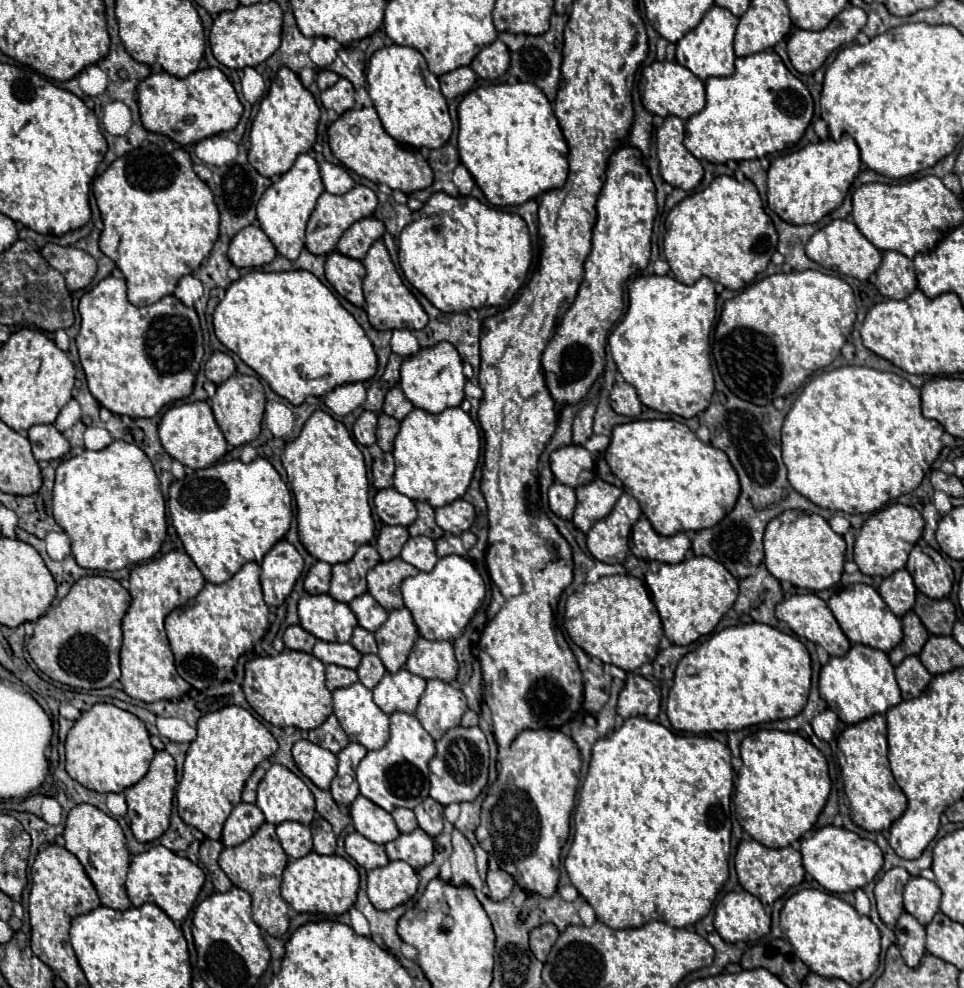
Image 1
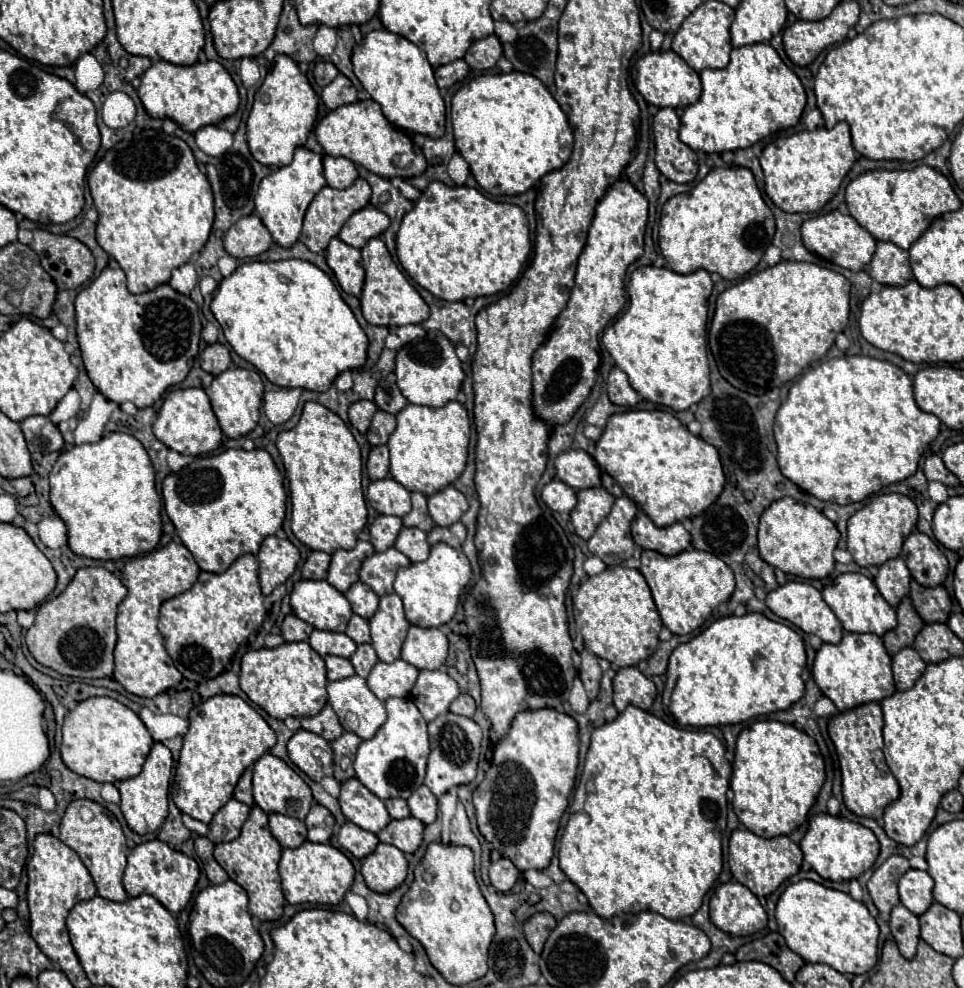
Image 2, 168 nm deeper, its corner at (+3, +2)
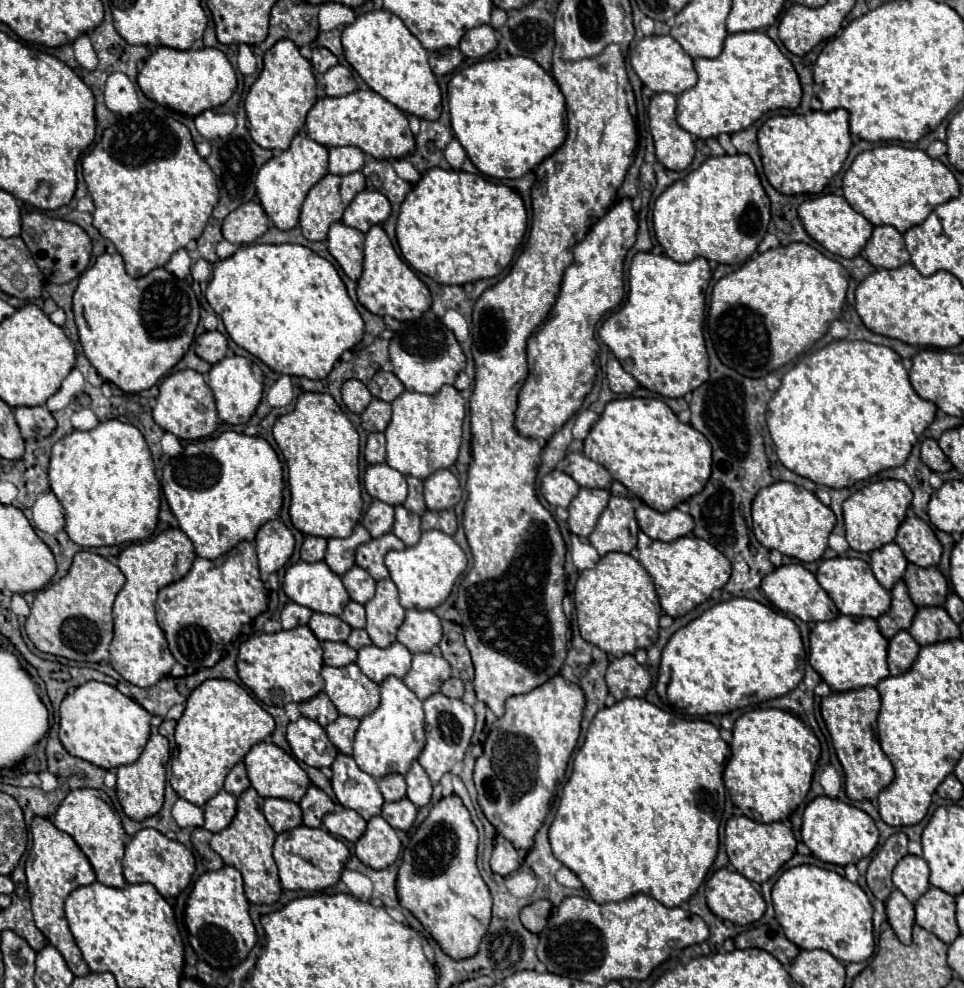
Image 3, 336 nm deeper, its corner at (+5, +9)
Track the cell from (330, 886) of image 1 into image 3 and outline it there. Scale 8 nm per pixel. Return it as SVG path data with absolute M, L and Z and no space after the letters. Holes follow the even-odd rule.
M298 826L294 830L282 832L274 844L274 860L278 864L280 882L284 890L306 890L306 892L322 892L340 882L342 870L350 858L350 850L342 840L328 834L322 828Z

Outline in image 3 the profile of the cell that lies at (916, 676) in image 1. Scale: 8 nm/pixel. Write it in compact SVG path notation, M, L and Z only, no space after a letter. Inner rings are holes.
M898 632L888 646L888 668L892 676L904 674L914 664L916 656L920 652L920 646L908 632Z

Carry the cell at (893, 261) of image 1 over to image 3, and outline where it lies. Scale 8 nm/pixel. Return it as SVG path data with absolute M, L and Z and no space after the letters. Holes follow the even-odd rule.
M876 226L864 248L864 254L874 268L892 270L910 262L904 236L894 226Z

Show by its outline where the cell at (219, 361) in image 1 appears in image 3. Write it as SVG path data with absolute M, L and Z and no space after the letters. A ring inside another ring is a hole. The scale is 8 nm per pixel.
M214 330L214 332L204 332L202 336L198 336L194 342L194 350L202 360L216 364L228 354L228 344L226 344L226 338Z

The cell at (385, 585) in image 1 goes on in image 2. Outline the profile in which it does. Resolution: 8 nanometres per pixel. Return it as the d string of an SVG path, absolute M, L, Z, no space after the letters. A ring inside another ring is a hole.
M394 547L382 553L374 553L362 561L360 581L372 587L372 591L380 597L392 593L392 583L400 565L410 565L410 559Z

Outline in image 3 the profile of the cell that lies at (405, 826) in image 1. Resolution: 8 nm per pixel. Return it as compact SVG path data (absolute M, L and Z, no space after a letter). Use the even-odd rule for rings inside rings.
M402 774L384 776L378 780L378 786L380 786L380 792L386 802L398 802L406 796L406 782L404 782Z

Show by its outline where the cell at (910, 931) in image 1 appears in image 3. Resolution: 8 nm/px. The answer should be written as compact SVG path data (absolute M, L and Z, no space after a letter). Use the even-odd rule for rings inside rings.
M894 890L886 900L886 914L898 940L902 944L910 944L914 926L914 904L900 890Z

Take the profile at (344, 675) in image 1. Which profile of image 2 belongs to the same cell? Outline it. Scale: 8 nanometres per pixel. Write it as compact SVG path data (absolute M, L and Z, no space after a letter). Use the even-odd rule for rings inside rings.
M326 655L326 657L324 657L324 661L326 661L326 669L328 669L326 677L328 677L330 681L344 679L344 677L350 677L350 675L354 675L354 673L356 673L356 671L354 671L354 667L352 667L352 663L350 663L350 659L346 659L346 657Z

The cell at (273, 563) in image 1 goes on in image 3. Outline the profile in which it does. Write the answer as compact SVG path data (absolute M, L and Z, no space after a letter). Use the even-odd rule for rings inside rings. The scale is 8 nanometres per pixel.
M270 520L258 530L256 553L264 582L272 572L278 572L280 568L286 566L294 548L294 536L280 520Z

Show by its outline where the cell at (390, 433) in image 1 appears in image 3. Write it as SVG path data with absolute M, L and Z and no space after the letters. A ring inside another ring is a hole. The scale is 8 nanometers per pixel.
M372 398L368 408L362 412L362 428L366 432L384 432L392 418L390 404L378 398Z

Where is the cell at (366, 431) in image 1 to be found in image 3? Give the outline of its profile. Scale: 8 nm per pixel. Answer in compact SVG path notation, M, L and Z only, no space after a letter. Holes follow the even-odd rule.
M348 380L342 386L342 400L344 400L344 404L346 404L348 410L352 410L354 414L362 414L364 408L370 404L372 396L370 396L368 388L362 382Z

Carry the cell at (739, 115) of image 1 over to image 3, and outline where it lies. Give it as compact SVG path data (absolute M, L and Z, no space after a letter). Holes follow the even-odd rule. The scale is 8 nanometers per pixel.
M764 32L728 34L718 58L696 58L698 84L678 96L678 124L696 138L716 138L752 126L770 110L794 110L802 100L802 86L792 62Z

